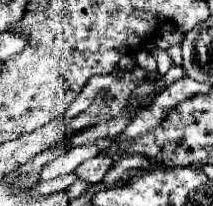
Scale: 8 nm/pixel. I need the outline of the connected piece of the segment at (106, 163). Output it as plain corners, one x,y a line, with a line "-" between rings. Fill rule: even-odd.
101,153
81,163
73,173
75,173
77,179
85,180
89,184
95,184
103,179
112,163
113,161
108,155

